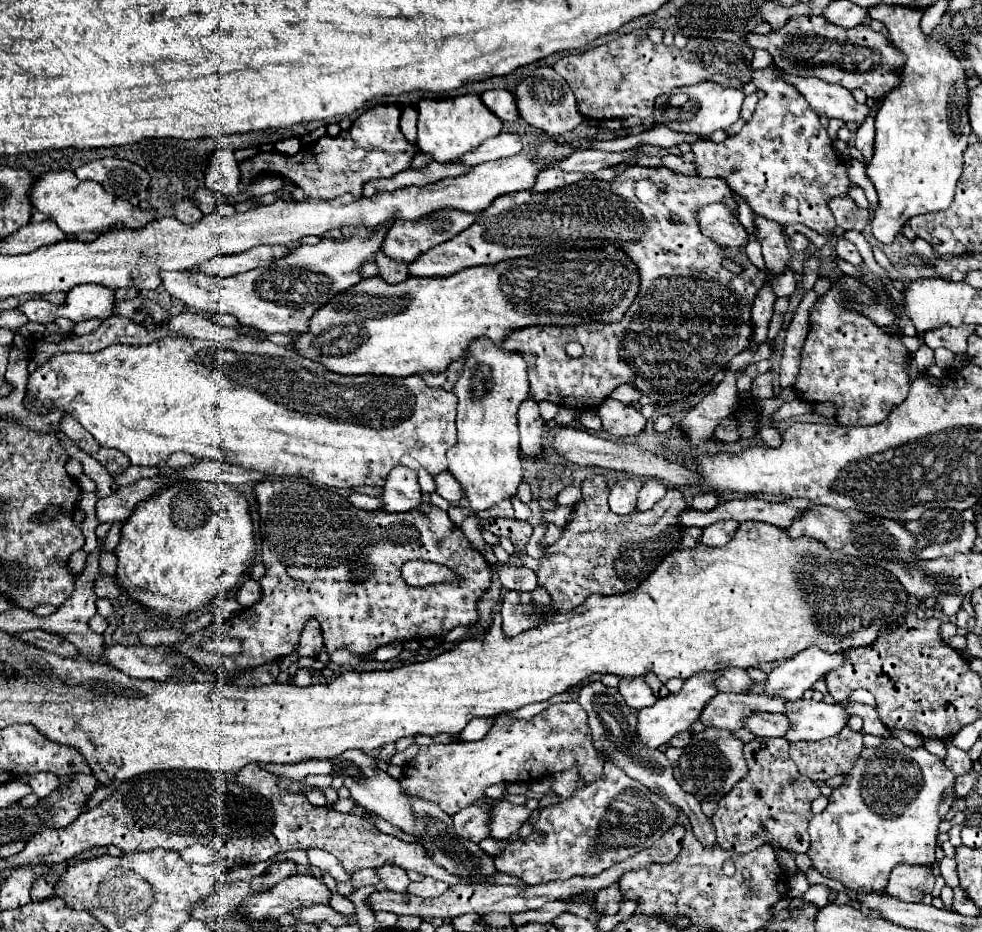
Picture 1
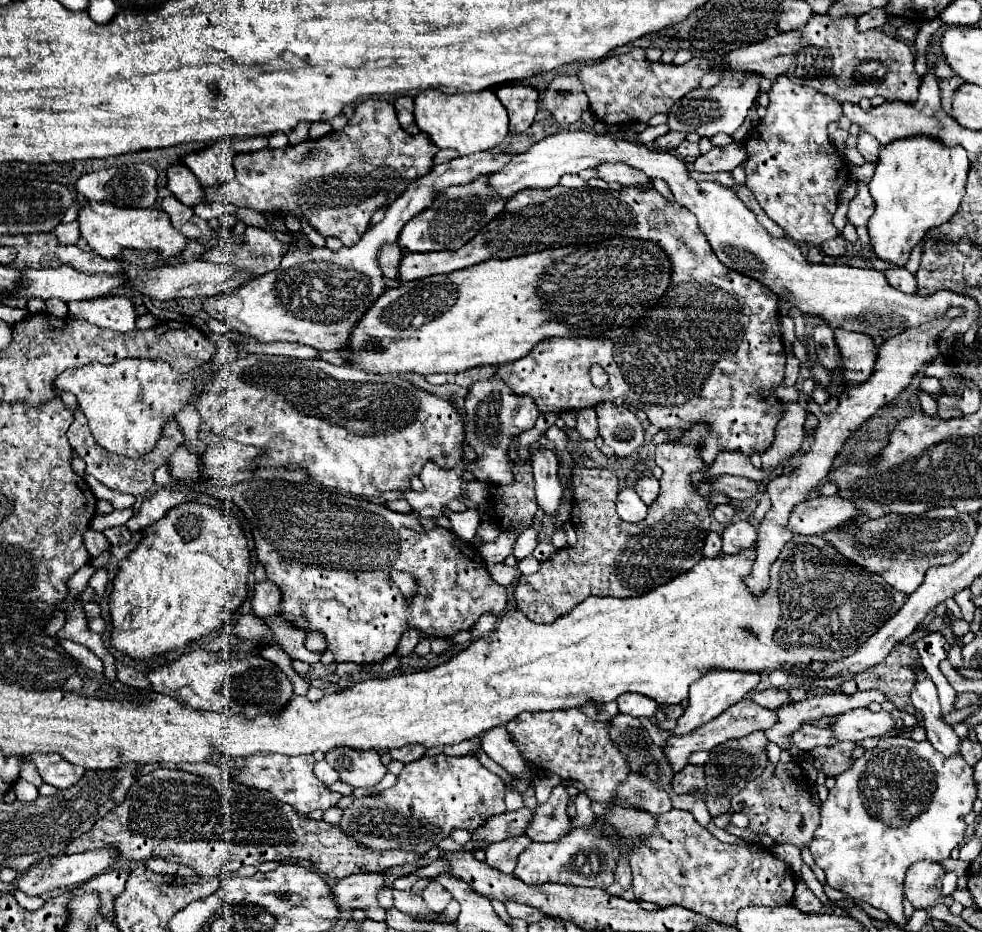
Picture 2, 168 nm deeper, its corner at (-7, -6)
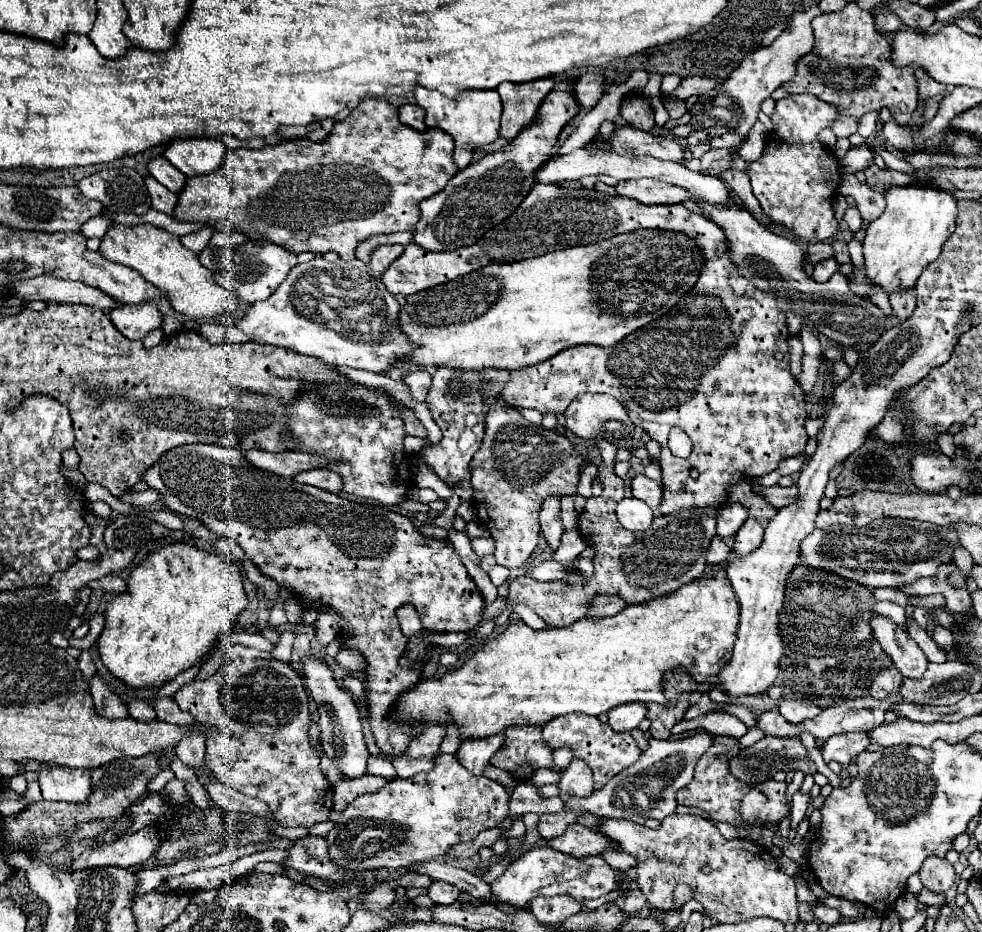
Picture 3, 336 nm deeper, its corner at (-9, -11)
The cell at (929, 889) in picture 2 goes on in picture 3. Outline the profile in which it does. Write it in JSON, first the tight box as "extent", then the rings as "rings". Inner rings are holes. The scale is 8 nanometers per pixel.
{"extent":[918,856,956,892],"rings":[[[930,856],[928,860],[924,860],[918,874],[922,884],[932,892],[946,892],[956,882],[954,866],[946,858],[938,856]]]}

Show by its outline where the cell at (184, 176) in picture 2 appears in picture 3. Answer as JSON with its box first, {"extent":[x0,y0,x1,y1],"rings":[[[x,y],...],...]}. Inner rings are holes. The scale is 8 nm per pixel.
{"extent":[148,156,186,194],"rings":[[[162,156],[150,160],[148,172],[150,172],[160,184],[164,184],[170,192],[174,192],[174,194],[178,194],[178,192],[184,188],[186,176],[184,176],[180,170],[176,170],[172,164],[168,164],[168,160],[162,158]]]}

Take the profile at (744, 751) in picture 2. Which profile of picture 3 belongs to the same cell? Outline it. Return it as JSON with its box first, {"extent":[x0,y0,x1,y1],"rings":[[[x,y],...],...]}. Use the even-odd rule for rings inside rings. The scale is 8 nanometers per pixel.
{"extent":[730,736,816,784],"rings":[[[764,736],[754,746],[740,750],[740,754],[730,764],[730,772],[736,778],[740,778],[742,782],[752,782],[752,784],[772,780],[776,772],[796,772],[796,770],[800,770],[804,774],[816,772],[816,764],[810,760],[810,756],[808,756],[808,752],[798,736],[786,736],[786,738]]]}

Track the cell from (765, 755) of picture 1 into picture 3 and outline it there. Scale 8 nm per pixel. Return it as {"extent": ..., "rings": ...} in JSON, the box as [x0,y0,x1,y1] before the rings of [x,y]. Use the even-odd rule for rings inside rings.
{"extent":[740,780,790,826],"rings":[[[768,780],[750,788],[750,792],[742,800],[740,814],[750,826],[774,826],[776,822],[780,822],[790,814],[790,810],[786,808],[786,782]]]}

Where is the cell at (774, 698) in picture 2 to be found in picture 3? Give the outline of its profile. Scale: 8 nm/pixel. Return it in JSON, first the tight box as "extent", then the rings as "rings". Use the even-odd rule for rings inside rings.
{"extent":[778,700,822,724],"rings":[[[782,700],[778,704],[778,710],[792,724],[800,724],[806,718],[814,718],[814,716],[818,716],[822,712],[820,706],[816,706],[812,702],[798,702],[798,700]]]}

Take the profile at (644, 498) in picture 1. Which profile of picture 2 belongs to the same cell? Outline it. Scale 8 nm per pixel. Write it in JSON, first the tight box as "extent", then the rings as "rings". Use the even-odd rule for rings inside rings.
{"extent":[636,477,660,505],"rings":[[[640,477],[638,483],[636,483],[636,491],[638,491],[640,499],[642,499],[646,505],[652,505],[654,499],[658,497],[660,483],[658,483],[656,477]]]}

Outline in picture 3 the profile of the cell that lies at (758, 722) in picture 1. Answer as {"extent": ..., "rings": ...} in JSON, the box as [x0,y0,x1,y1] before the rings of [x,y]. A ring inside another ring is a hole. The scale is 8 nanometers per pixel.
{"extent":[822,732,870,766],"rings":[[[868,732],[836,734],[836,736],[830,736],[830,738],[824,742],[822,754],[824,754],[826,764],[828,764],[828,762],[838,762],[838,764],[848,766],[850,760],[852,760],[854,756],[858,756],[860,752],[864,752],[868,746],[870,746]]]}

